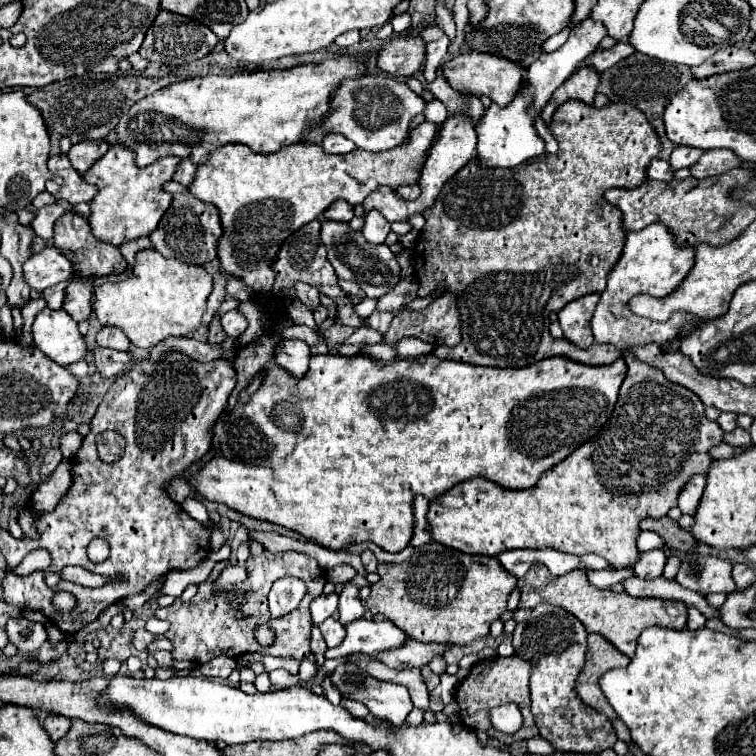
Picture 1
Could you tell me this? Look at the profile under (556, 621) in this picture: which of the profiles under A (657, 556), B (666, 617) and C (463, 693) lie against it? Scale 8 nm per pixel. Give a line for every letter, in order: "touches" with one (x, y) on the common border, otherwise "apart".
A: apart
B: touches (566, 611)
C: touches (529, 691)

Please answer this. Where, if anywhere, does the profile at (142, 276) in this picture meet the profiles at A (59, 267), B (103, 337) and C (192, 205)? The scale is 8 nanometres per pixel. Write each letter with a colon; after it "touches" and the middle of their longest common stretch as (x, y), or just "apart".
A: apart
B: touches (122, 331)
C: touches (176, 257)

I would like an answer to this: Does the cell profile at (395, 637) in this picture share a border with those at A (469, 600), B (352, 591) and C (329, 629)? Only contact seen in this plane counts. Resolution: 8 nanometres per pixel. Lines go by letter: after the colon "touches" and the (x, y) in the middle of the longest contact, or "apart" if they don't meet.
A: touches (396, 626)
B: touches (352, 620)
C: touches (342, 640)

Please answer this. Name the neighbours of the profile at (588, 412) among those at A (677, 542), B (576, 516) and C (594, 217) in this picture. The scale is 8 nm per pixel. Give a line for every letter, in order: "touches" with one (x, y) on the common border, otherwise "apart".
A: apart
B: touches (555, 465)
C: touches (525, 365)

